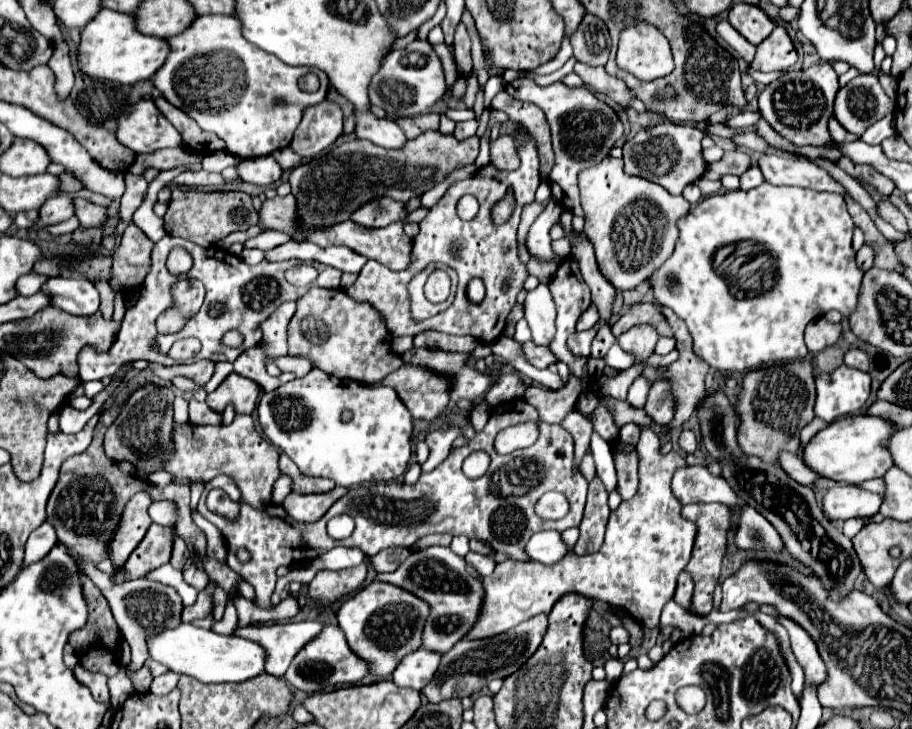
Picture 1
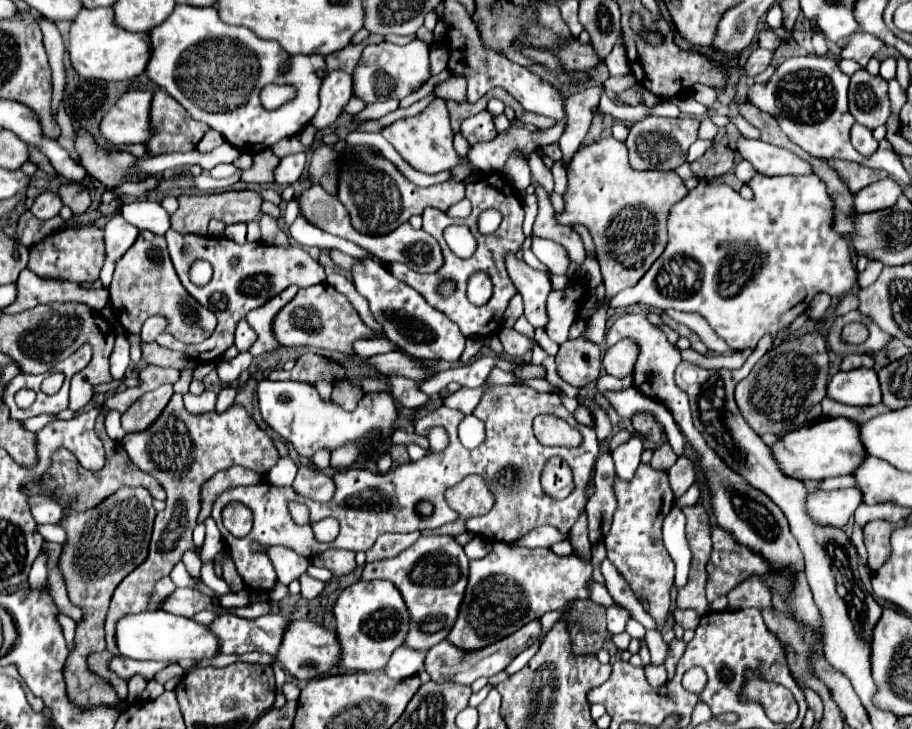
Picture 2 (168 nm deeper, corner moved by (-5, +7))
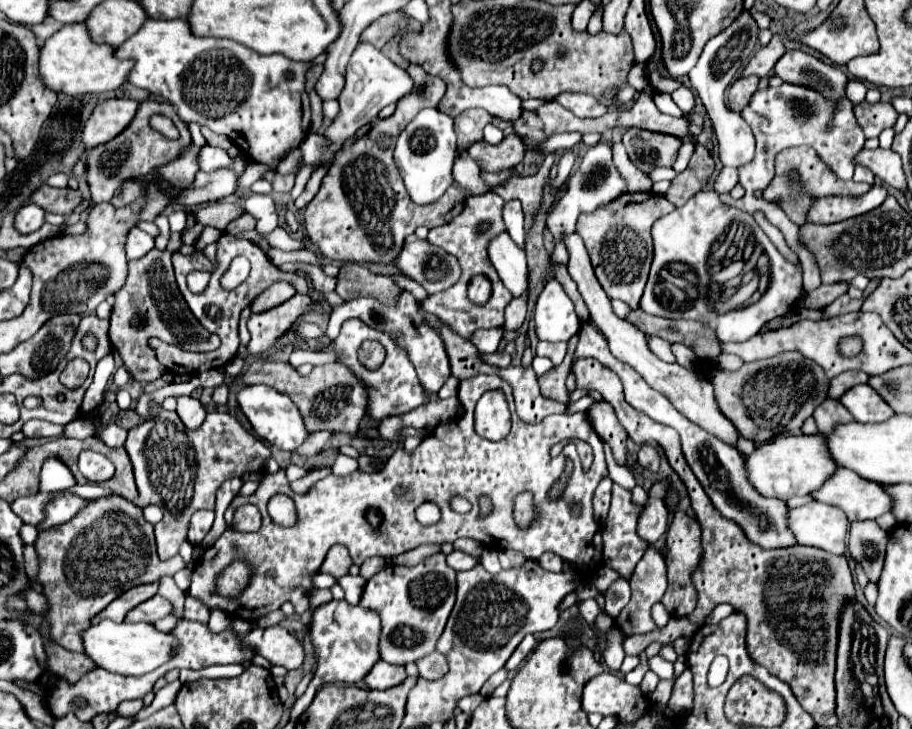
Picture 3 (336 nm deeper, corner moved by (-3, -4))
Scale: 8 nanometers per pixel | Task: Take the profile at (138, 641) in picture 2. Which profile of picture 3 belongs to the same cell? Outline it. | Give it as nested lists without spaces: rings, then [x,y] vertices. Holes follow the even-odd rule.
[[[100,621],[90,625],[86,631],[80,633],[84,655],[88,655],[96,667],[102,667],[112,673],[120,675],[144,675],[168,661],[172,651],[176,649],[176,639],[168,633],[156,631],[150,623],[114,623],[114,621]]]

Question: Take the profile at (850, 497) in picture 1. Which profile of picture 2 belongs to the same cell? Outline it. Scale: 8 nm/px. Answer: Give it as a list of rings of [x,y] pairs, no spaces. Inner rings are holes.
[[[842,488],[842,490],[830,490],[830,492],[818,490],[808,494],[806,508],[816,522],[844,528],[844,524],[852,518],[856,508],[862,504],[862,498],[864,496],[858,488]]]

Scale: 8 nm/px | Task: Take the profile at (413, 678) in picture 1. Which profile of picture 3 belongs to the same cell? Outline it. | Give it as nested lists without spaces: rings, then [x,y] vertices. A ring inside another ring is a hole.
[[[376,661],[374,667],[368,671],[368,675],[364,677],[364,683],[370,689],[388,689],[392,685],[398,685],[400,681],[404,681],[406,671],[400,665],[392,665],[386,661]]]

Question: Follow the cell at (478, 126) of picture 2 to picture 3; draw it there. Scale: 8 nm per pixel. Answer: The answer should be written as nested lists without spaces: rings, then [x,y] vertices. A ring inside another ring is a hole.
[[[518,133],[506,135],[498,145],[490,145],[486,141],[474,143],[468,149],[470,157],[480,165],[482,171],[500,173],[514,169],[524,159],[524,143]]]

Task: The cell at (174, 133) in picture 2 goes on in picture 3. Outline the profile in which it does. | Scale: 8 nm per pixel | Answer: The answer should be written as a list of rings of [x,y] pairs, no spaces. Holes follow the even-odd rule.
[[[142,101],[132,123],[120,133],[116,135],[112,141],[104,143],[104,145],[98,145],[98,147],[92,147],[88,149],[88,157],[86,157],[86,183],[90,187],[90,195],[92,195],[92,201],[94,203],[102,203],[102,201],[110,201],[114,191],[124,185],[130,177],[136,177],[136,175],[148,175],[152,173],[156,167],[176,159],[180,155],[180,151],[184,147],[188,147],[192,143],[192,137],[190,137],[190,131],[186,127],[186,123],[178,117],[178,113],[174,111],[174,107],[170,103],[160,103],[160,101]],[[152,115],[166,115],[174,121],[174,125],[178,127],[180,131],[180,137],[178,139],[166,139],[164,135],[156,133],[150,125],[148,125],[148,119]]]

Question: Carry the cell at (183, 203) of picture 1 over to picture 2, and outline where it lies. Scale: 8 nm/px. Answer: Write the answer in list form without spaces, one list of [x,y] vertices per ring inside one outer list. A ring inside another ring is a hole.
[[[236,190],[236,192],[222,192],[222,194],[180,194],[178,202],[180,202],[178,210],[170,216],[172,218],[172,230],[178,230],[182,234],[194,232],[194,234],[206,236],[210,220],[220,220],[224,224],[258,220],[262,196],[254,190]]]

